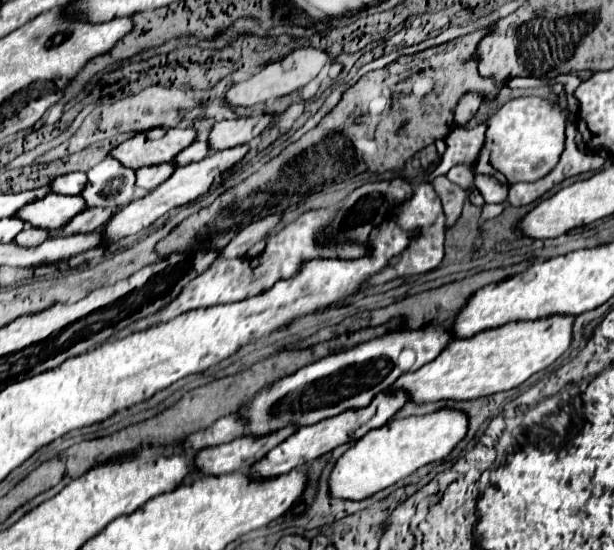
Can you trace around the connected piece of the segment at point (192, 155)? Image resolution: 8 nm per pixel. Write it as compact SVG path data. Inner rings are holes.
M199 131L199 137L195 139L195 143L191 143L187 149L183 149L183 153L179 153L179 157L175 157L175 167L183 167L207 157L209 155L207 135L209 135L207 131Z

